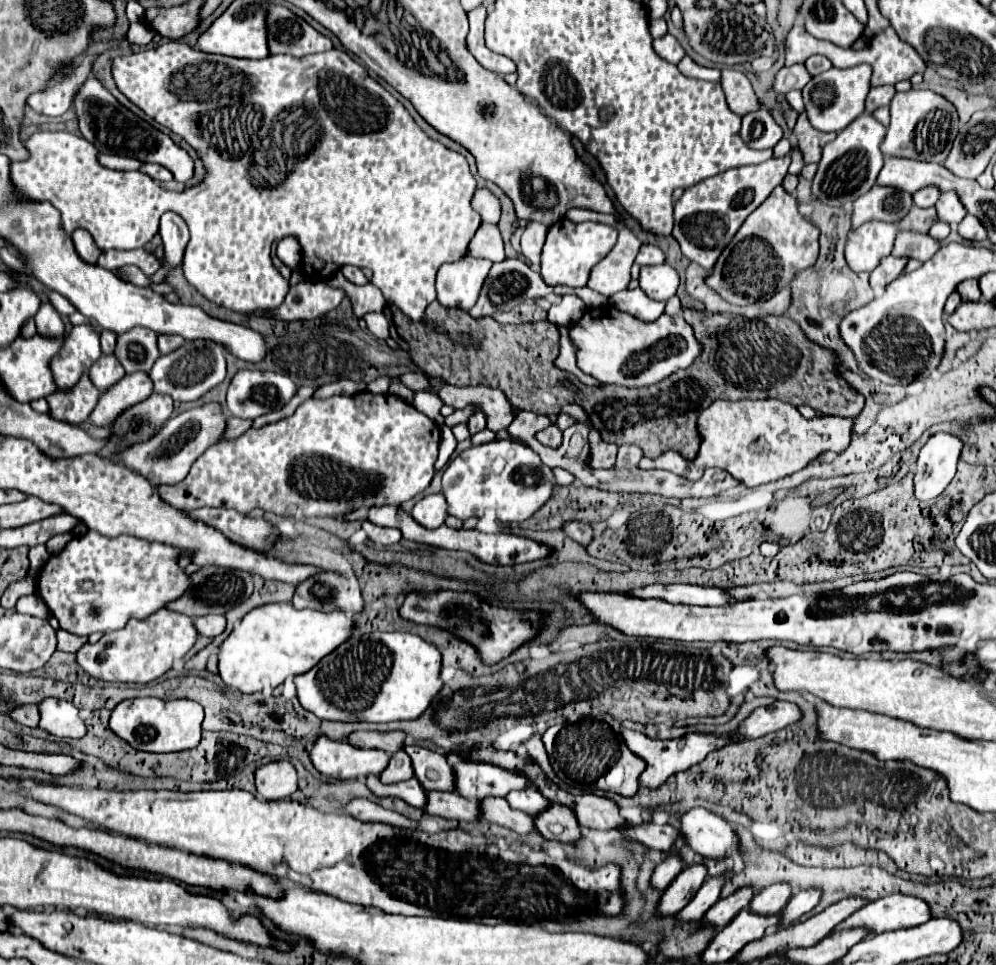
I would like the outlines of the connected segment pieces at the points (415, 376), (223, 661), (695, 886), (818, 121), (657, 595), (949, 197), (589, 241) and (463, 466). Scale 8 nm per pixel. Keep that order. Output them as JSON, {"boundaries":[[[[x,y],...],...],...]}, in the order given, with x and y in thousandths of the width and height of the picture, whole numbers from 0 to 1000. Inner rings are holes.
{"boundaries":[[[[408,387],[402,393],[408,397],[408,401],[412,401],[416,405],[428,405],[432,401],[430,391],[426,387]]],[[[271,625],[253,631],[223,666],[219,693],[223,706],[243,718],[275,714],[287,702],[309,697],[323,681],[351,662],[357,646],[347,635],[295,631],[289,625]]],[[[693,896],[685,901],[685,905],[669,919],[665,934],[663,934],[663,946],[665,948],[679,948],[687,942],[689,936],[699,927],[699,923],[705,919],[711,903],[707,896]]],[[[859,67],[853,72],[831,72],[819,80],[815,80],[805,92],[807,115],[817,134],[827,138],[841,138],[849,134],[861,119],[867,117],[867,105],[873,94],[873,78],[876,72],[871,67]]],[[[653,606],[633,612],[631,617],[643,621],[667,621],[671,625],[685,627],[729,627],[727,610],[703,608],[703,606]]],[[[946,200],[940,210],[940,219],[942,219],[942,229],[948,229],[956,235],[970,225],[970,217],[966,217],[966,210],[962,208],[962,204],[958,204],[958,200]]],[[[562,227],[550,237],[550,246],[544,258],[544,289],[548,295],[570,295],[586,297],[592,285],[592,279],[608,266],[616,256],[620,239],[614,233],[606,231],[574,231],[572,227]]],[[[498,455],[472,463],[456,474],[444,492],[444,511],[450,519],[450,532],[464,540],[486,536],[490,527],[496,527],[504,542],[528,540],[554,517],[556,505],[558,494],[554,486],[542,478],[538,467],[518,455]]]]}

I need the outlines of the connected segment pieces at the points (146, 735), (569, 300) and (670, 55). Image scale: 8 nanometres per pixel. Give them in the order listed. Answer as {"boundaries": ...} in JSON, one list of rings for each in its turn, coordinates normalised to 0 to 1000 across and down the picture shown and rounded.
{"boundaries":[[[[155,722],[127,724],[110,741],[110,755],[131,770],[139,778],[151,780],[175,780],[195,776],[201,770],[201,751],[205,745],[205,735],[189,724],[163,726]]],[[[566,306],[550,320],[550,333],[562,339],[574,339],[582,331],[586,320],[588,316],[578,306]]],[[[667,36],[667,38],[659,40],[655,45],[655,49],[665,61],[669,61],[671,65],[677,65],[677,67],[687,59],[687,51],[683,49],[683,45],[675,36]]]]}

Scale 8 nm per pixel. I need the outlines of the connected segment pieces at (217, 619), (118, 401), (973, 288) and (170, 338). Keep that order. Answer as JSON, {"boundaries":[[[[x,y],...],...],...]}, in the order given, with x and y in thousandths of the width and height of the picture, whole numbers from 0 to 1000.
{"boundaries":[[[[215,637],[215,639],[199,639],[195,641],[195,648],[201,658],[207,658],[211,662],[219,660],[227,652],[227,639],[225,637]]],[[[131,387],[100,409],[98,420],[90,428],[90,438],[96,442],[110,442],[133,420],[153,409],[153,399],[147,387]]],[[[970,289],[964,291],[960,302],[964,304],[966,312],[984,312],[984,299],[982,299],[982,289]]],[[[159,347],[159,362],[161,362],[163,368],[173,366],[173,364],[179,362],[183,355],[185,355],[185,351],[179,349],[179,347]]]]}

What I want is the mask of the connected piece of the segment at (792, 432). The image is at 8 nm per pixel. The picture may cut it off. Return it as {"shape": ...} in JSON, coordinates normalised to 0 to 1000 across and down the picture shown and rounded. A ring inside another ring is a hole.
{"shape":[[[783,413],[747,416],[720,415],[705,424],[701,432],[701,447],[705,451],[705,465],[697,478],[685,478],[681,469],[669,467],[661,476],[647,474],[643,486],[671,486],[679,492],[687,492],[693,498],[705,494],[705,486],[721,484],[731,488],[749,505],[767,503],[797,488],[803,488],[815,480],[823,469],[845,469],[855,453],[855,434],[845,432],[817,432],[807,434],[797,420]]]}

